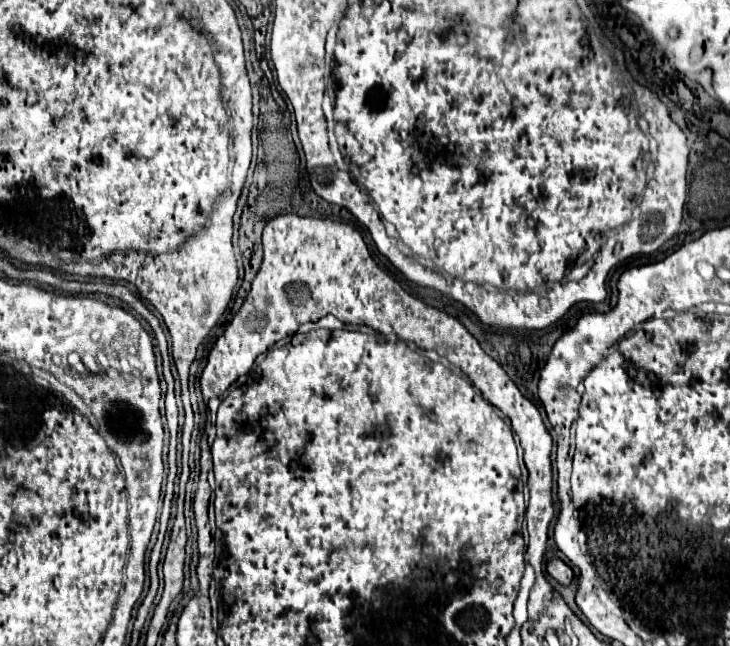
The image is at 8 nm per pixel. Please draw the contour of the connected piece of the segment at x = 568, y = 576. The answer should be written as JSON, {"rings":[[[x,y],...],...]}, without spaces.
{"rings":[[[560,558],[550,560],[548,566],[546,566],[546,570],[548,570],[548,574],[550,574],[554,580],[558,580],[562,586],[568,586],[568,584],[574,580],[572,568],[570,568],[568,564],[564,564]]]}

